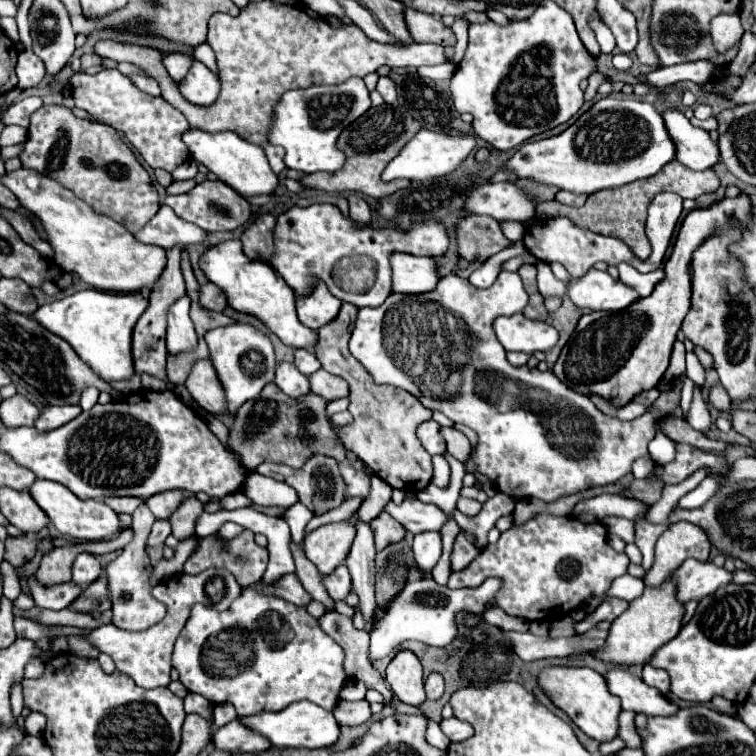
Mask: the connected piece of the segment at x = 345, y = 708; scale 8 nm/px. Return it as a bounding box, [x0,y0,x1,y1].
[333,701,371,725]

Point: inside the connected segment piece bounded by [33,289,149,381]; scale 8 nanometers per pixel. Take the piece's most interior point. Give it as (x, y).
(98, 325)

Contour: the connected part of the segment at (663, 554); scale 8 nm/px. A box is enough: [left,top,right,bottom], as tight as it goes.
[645,521,711,585]

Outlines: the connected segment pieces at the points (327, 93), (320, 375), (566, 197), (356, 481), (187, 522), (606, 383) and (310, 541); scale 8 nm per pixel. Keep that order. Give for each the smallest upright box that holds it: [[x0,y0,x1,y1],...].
[[269,77,371,173],[309,369,349,401],[557,191,587,207],[339,465,369,499],[169,497,203,539],[553,193,751,407],[303,523,355,575]]

